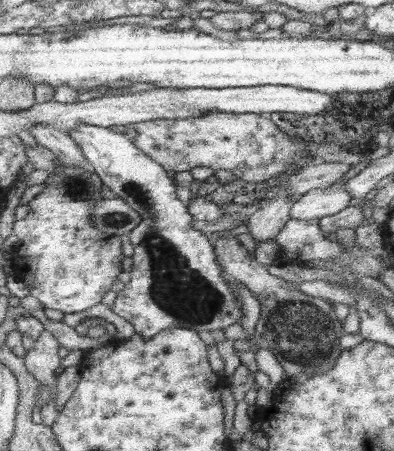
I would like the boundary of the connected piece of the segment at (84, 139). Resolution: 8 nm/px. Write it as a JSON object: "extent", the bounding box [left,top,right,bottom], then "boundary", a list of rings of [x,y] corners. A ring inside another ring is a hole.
{"extent":[70,124,244,340],"boundary":[[[83,124],[70,135],[83,148],[84,154],[93,165],[93,172],[101,176],[102,183],[142,215],[142,224],[129,233],[135,250],[131,256],[131,279],[116,294],[116,299],[110,307],[113,312],[131,323],[135,333],[142,334],[146,340],[172,328],[212,332],[239,323],[244,316],[242,304],[218,261],[215,245],[212,245],[212,240],[202,233],[202,230],[194,229],[193,214],[189,212],[188,204],[178,198],[177,185],[172,177],[168,178],[167,170],[154,160],[154,157],[134,144],[132,133],[116,133],[109,128]]]}

